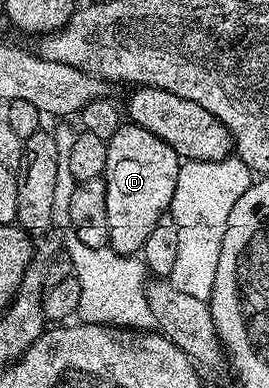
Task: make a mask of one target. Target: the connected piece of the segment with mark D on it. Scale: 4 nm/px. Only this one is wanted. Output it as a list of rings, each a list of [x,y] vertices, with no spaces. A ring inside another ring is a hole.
[[[124,122],[122,127],[107,140],[107,196],[105,197],[105,214],[109,216],[109,246],[122,255],[134,256],[142,252],[145,241],[149,241],[149,233],[153,233],[153,225],[163,215],[168,214],[173,201],[173,189],[177,189],[177,173],[181,166],[181,158],[161,137],[155,136],[145,128],[133,122]]]

